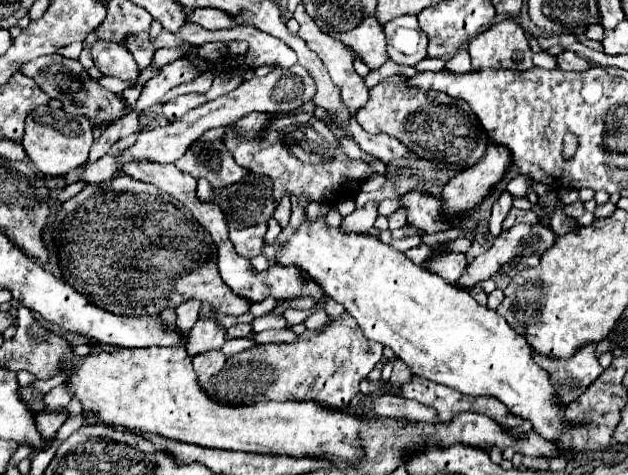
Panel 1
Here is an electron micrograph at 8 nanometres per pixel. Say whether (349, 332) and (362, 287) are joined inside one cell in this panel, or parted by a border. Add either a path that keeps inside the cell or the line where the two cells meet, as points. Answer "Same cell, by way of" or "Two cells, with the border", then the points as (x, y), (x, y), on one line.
Two cells, with the border (346, 313), (356, 320), (368, 340), (380, 343), (385, 347)

